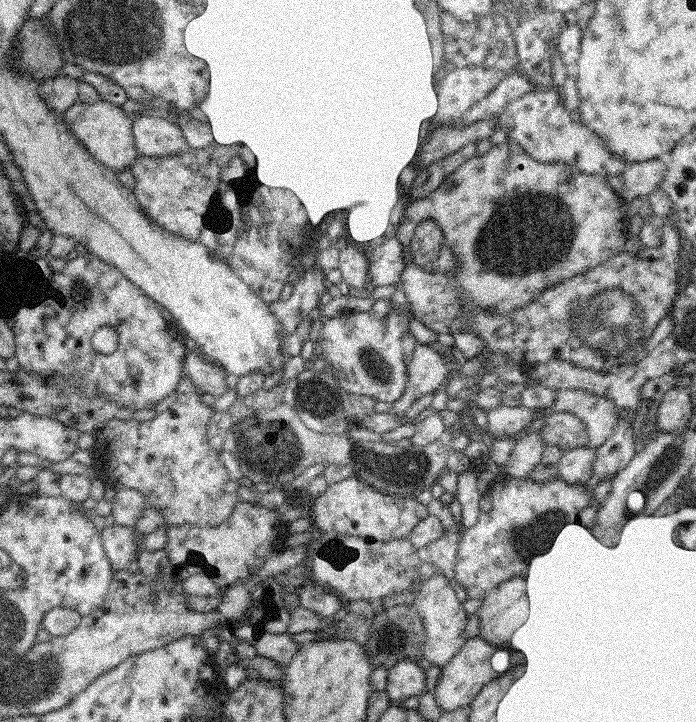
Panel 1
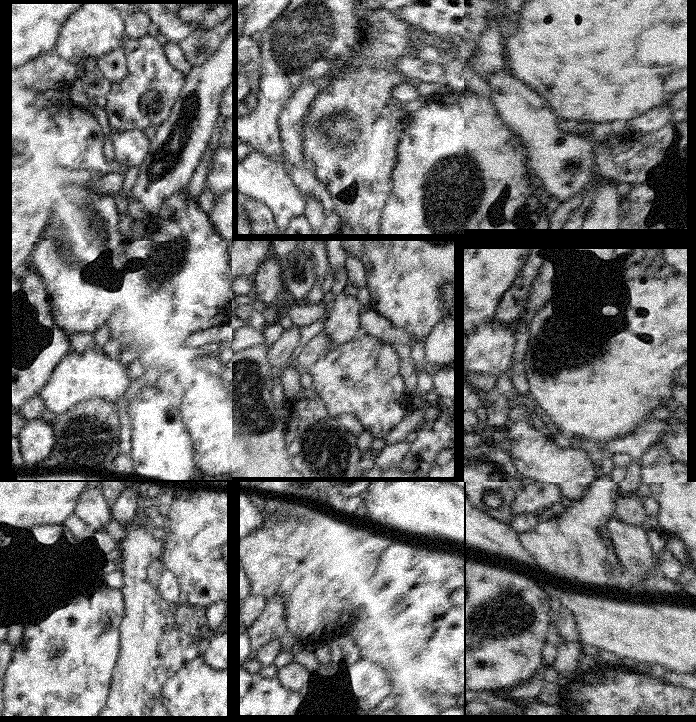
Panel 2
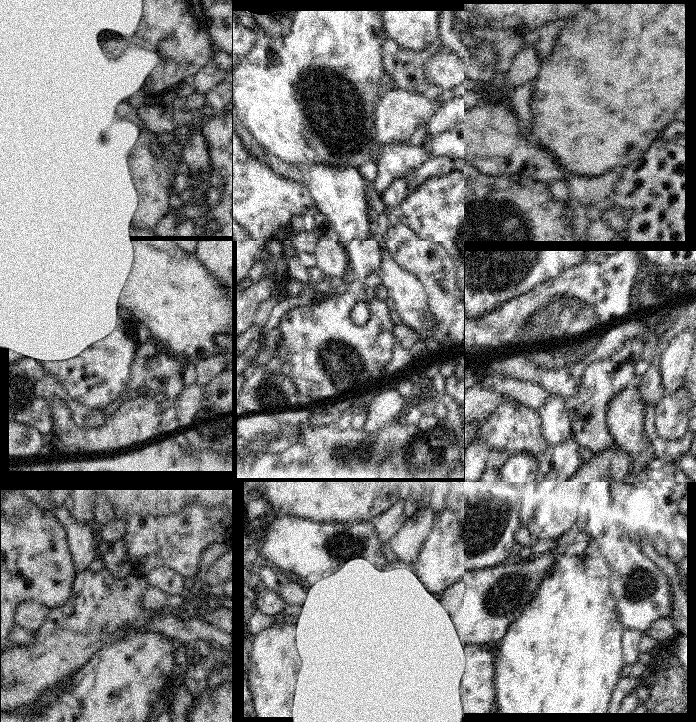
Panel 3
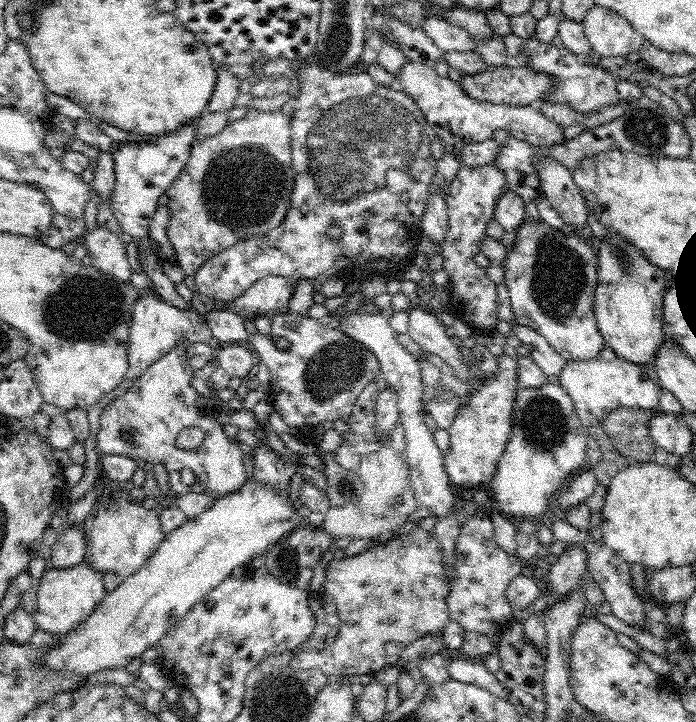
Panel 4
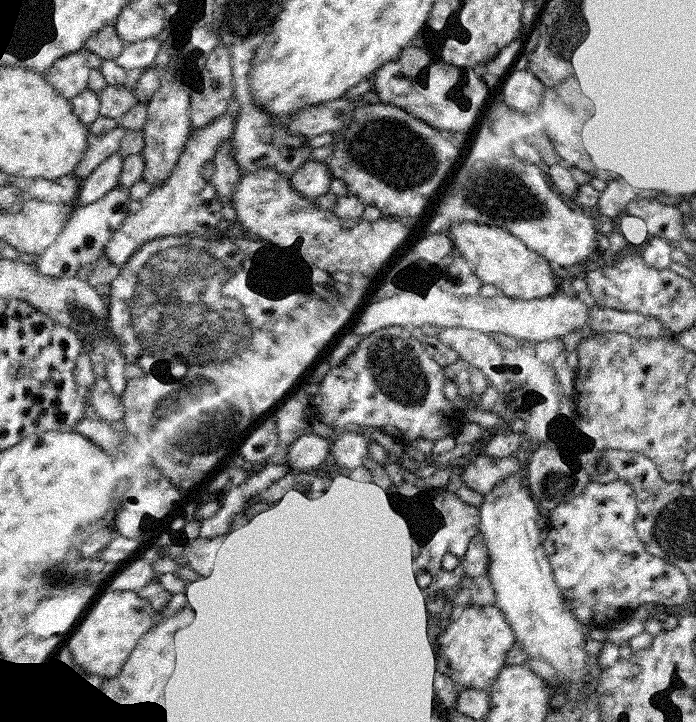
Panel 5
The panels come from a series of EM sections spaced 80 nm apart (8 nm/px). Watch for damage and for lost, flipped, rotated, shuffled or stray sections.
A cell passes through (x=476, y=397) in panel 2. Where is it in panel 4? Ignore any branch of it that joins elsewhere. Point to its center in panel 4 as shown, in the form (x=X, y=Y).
(x=238, y=361)

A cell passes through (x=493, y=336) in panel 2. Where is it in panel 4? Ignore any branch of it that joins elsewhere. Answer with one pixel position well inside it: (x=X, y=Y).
(x=157, y=326)

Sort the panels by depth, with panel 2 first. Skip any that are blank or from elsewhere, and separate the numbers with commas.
2, 1, 3, 4, 5

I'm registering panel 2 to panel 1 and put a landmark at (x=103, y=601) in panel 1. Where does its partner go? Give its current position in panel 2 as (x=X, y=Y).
(x=169, y=679)

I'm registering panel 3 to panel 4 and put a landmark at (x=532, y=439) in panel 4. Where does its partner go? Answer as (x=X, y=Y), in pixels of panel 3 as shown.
(x=323, y=537)

